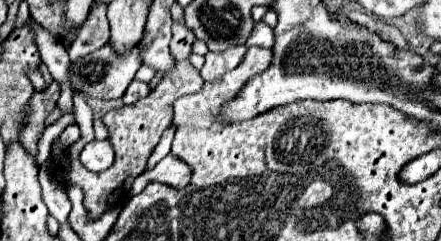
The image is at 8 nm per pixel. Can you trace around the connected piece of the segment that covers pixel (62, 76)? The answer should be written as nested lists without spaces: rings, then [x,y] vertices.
[[[37,22],[31,24],[33,34],[35,34],[35,42],[41,54],[41,62],[49,68],[53,80],[59,84],[61,96],[57,100],[59,106],[65,106],[65,114],[73,112],[73,90],[69,86],[69,56],[67,50],[63,48],[63,44],[59,44],[59,40],[49,34],[45,28],[41,28]]]

